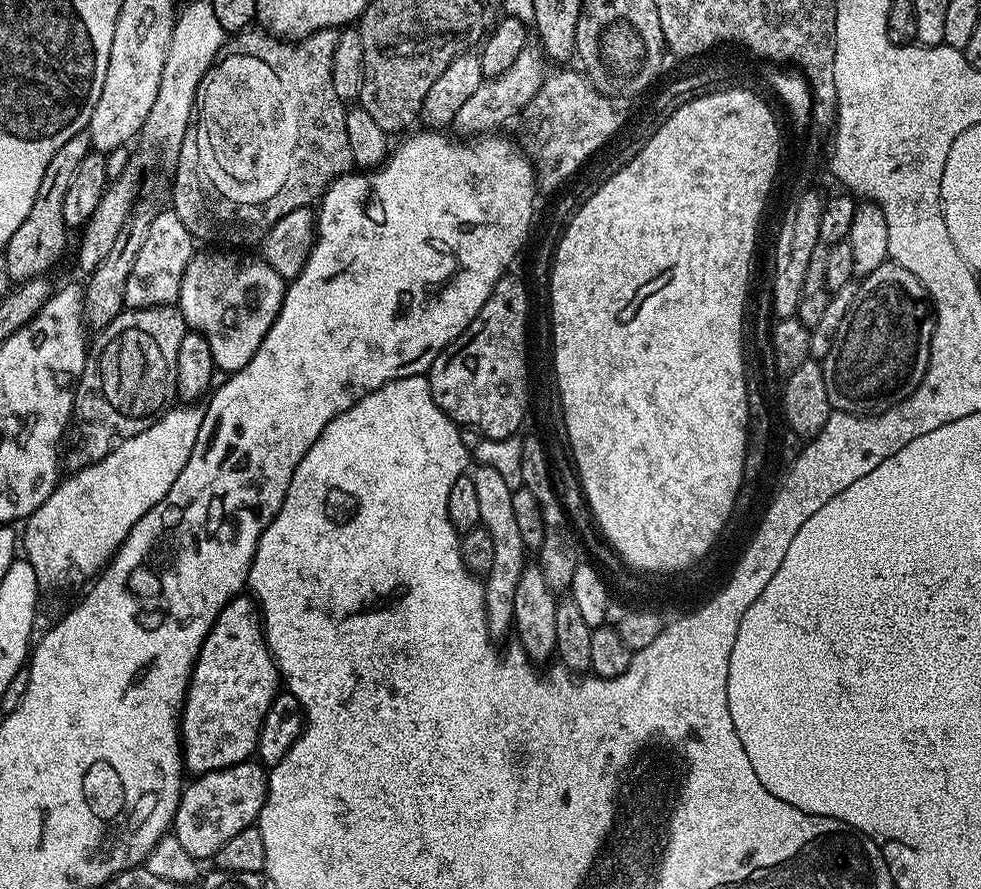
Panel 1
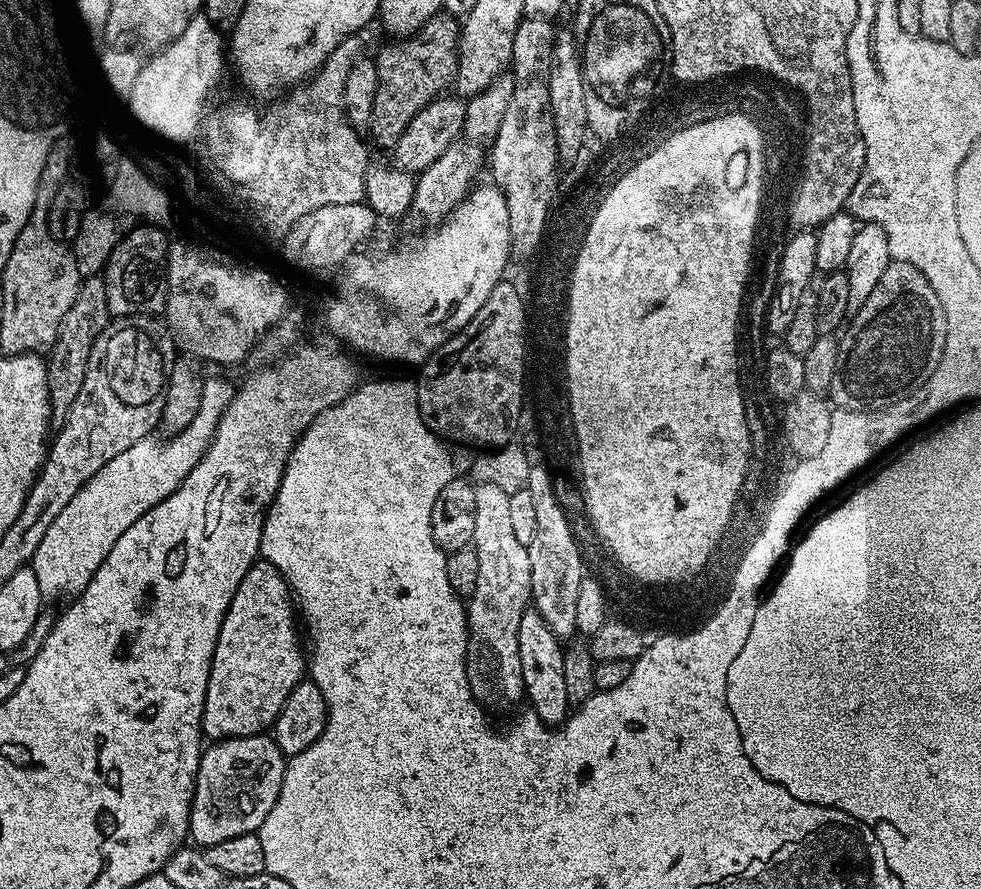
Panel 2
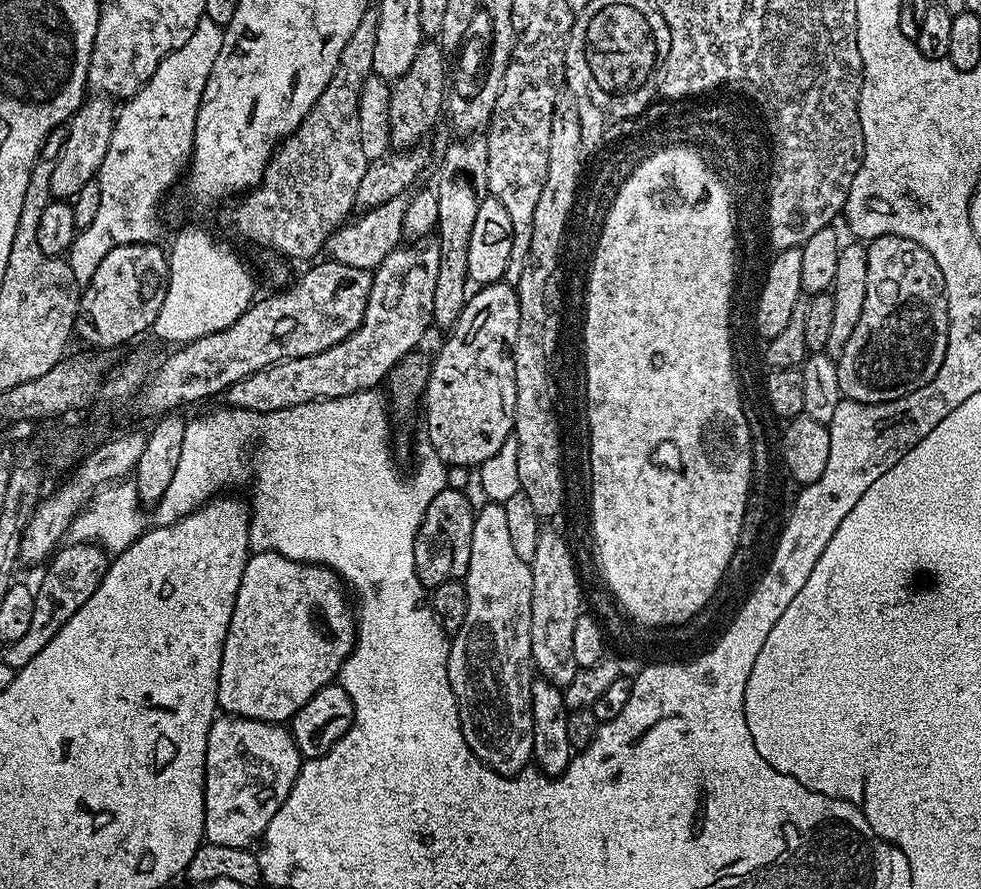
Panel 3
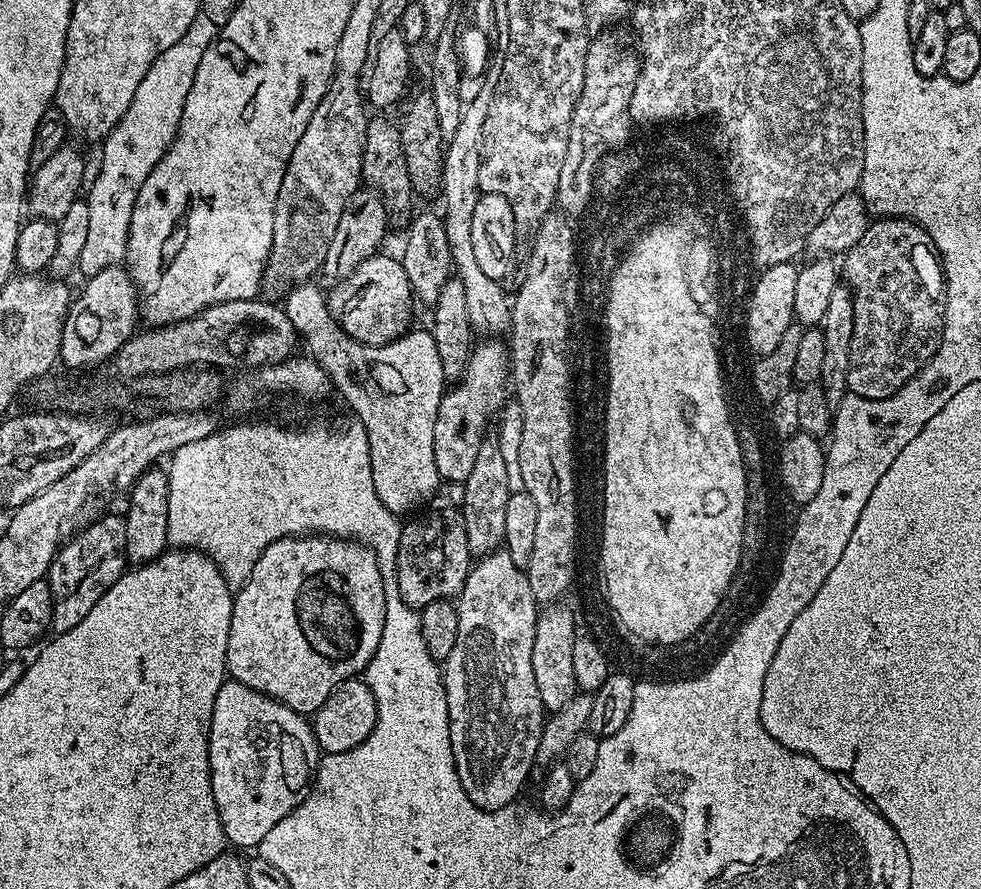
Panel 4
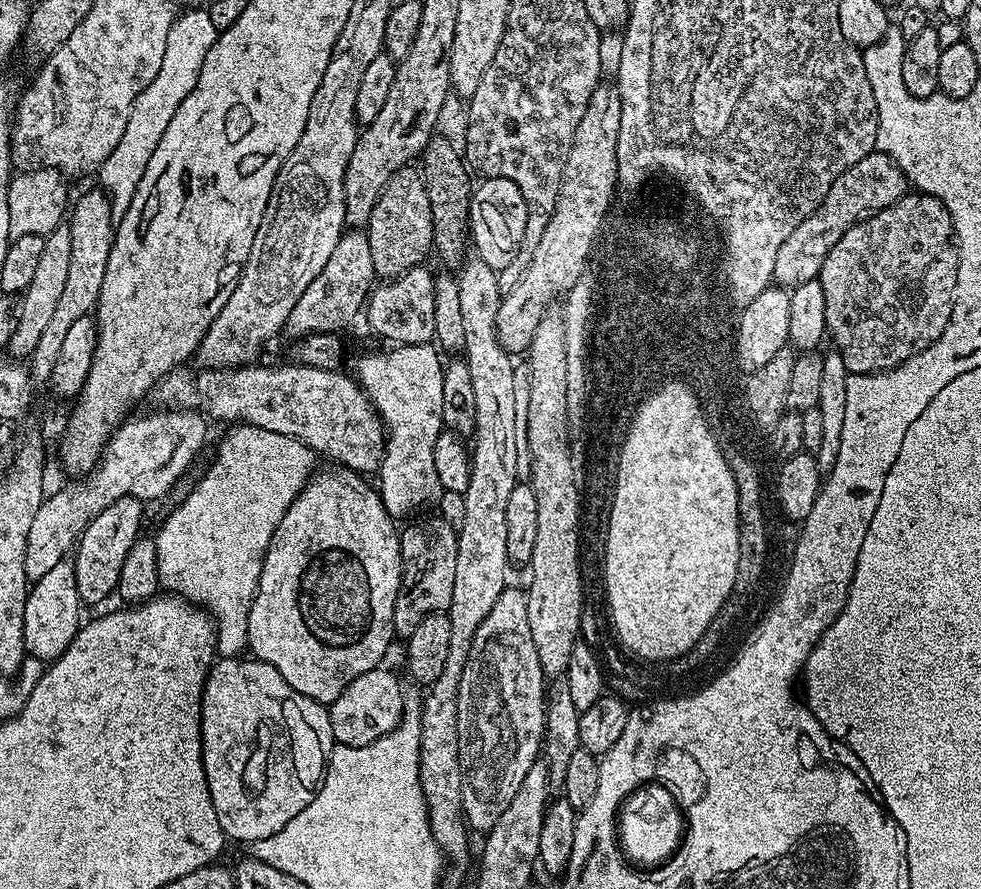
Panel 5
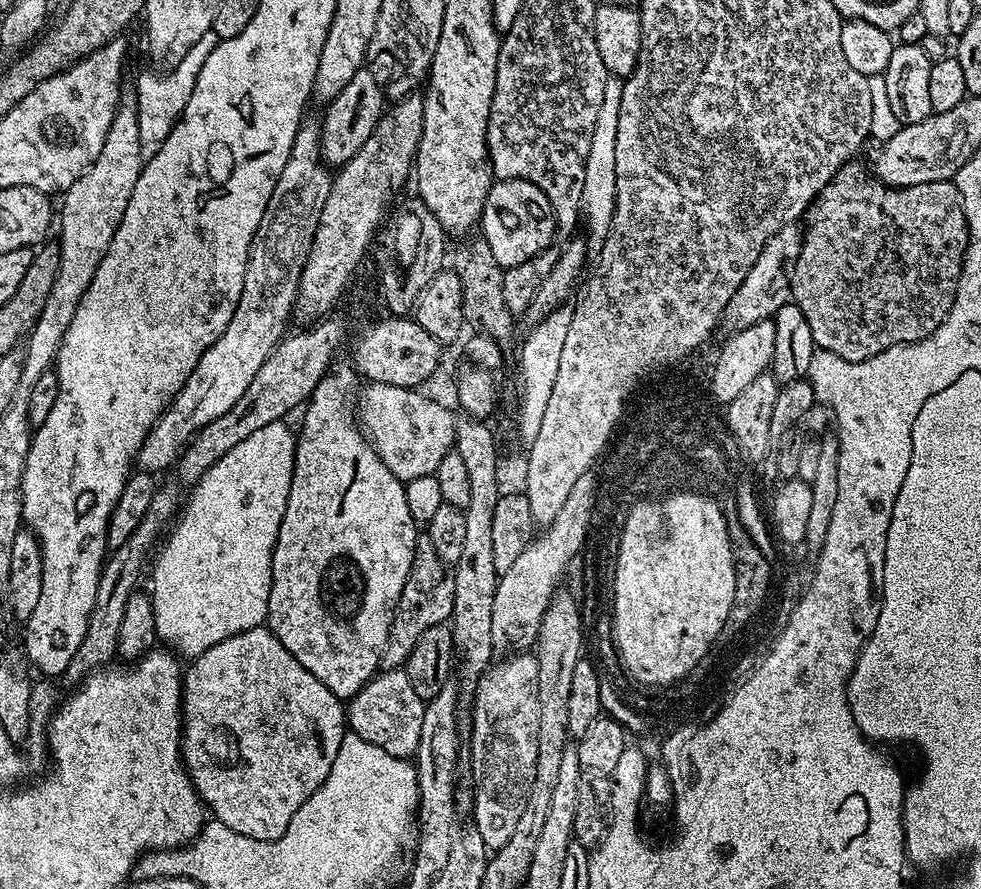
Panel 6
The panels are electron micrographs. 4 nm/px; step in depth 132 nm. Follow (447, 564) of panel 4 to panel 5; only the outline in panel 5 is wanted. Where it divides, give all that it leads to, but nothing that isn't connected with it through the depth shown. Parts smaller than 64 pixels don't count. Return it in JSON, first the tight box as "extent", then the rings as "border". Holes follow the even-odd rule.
{"extent":[392,518,458,638],"border":[[[435,518],[435,519],[436,520],[417,519],[415,522],[412,522],[412,523],[417,522],[417,524],[412,524],[409,526],[408,529],[406,529],[406,530],[403,529],[403,531],[400,532],[400,561],[402,562],[402,578],[400,579],[400,589],[398,590],[398,598],[394,602],[394,618],[392,619],[392,631],[393,631],[393,633],[395,633],[395,635],[397,637],[400,637],[400,636],[401,636],[401,638],[410,637],[412,634],[414,634],[415,627],[418,626],[418,624],[420,622],[422,622],[422,620],[424,618],[426,618],[428,615],[434,615],[436,613],[447,613],[448,607],[450,606],[450,598],[454,598],[454,566],[455,566],[455,564],[458,563],[458,542],[456,541],[456,537],[458,535],[458,532],[457,532],[457,529],[455,527],[452,527],[451,525],[449,525],[447,523],[447,521],[445,521],[443,518]]]}

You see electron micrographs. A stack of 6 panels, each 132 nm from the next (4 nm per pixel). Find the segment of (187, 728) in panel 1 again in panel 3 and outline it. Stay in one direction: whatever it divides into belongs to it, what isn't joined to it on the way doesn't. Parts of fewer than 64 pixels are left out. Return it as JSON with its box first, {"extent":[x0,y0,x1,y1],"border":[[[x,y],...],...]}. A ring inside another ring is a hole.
{"extent":[216,551,356,725],"border":[[[257,551],[249,555],[246,570],[240,574],[238,594],[232,601],[230,626],[224,634],[216,699],[219,711],[230,716],[283,725],[291,721],[295,713],[302,710],[314,694],[318,694],[318,690],[339,677],[340,668],[355,644],[356,618],[345,585],[331,568],[291,560],[277,552]]]}

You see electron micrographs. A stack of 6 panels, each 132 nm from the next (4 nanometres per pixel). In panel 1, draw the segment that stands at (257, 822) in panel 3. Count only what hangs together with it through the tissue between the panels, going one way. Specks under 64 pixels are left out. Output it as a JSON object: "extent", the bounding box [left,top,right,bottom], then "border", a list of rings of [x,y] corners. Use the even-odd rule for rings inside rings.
{"extent":[174,762,268,862],"border":[[[245,762],[197,775],[193,780],[196,781],[193,784],[191,781],[181,791],[174,834],[194,859],[204,862],[207,856],[208,859],[215,857],[216,852],[234,838],[234,834],[253,827],[259,821],[268,795],[268,778],[259,763]]]}

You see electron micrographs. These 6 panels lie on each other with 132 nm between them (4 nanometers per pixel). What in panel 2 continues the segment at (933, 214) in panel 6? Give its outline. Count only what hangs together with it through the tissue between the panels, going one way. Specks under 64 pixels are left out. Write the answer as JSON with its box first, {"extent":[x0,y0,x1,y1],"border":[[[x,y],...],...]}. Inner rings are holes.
{"extent":[830,260,946,412],"border":[[[892,260],[884,267],[884,273],[878,278],[878,282],[870,294],[866,298],[866,302],[862,302],[859,308],[851,313],[850,319],[847,321],[846,327],[843,329],[844,337],[839,337],[838,343],[838,362],[840,366],[834,370],[834,382],[830,389],[830,400],[833,405],[849,408],[855,412],[866,412],[869,410],[879,410],[885,404],[900,402],[905,399],[907,392],[915,393],[921,386],[927,385],[930,374],[934,374],[934,370],[938,366],[938,362],[942,358],[942,350],[944,349],[944,339],[946,338],[946,318],[942,310],[942,302],[938,302],[938,294],[934,294],[934,286],[930,286],[930,282],[926,279],[918,269],[912,264],[908,264],[905,260]]]}

